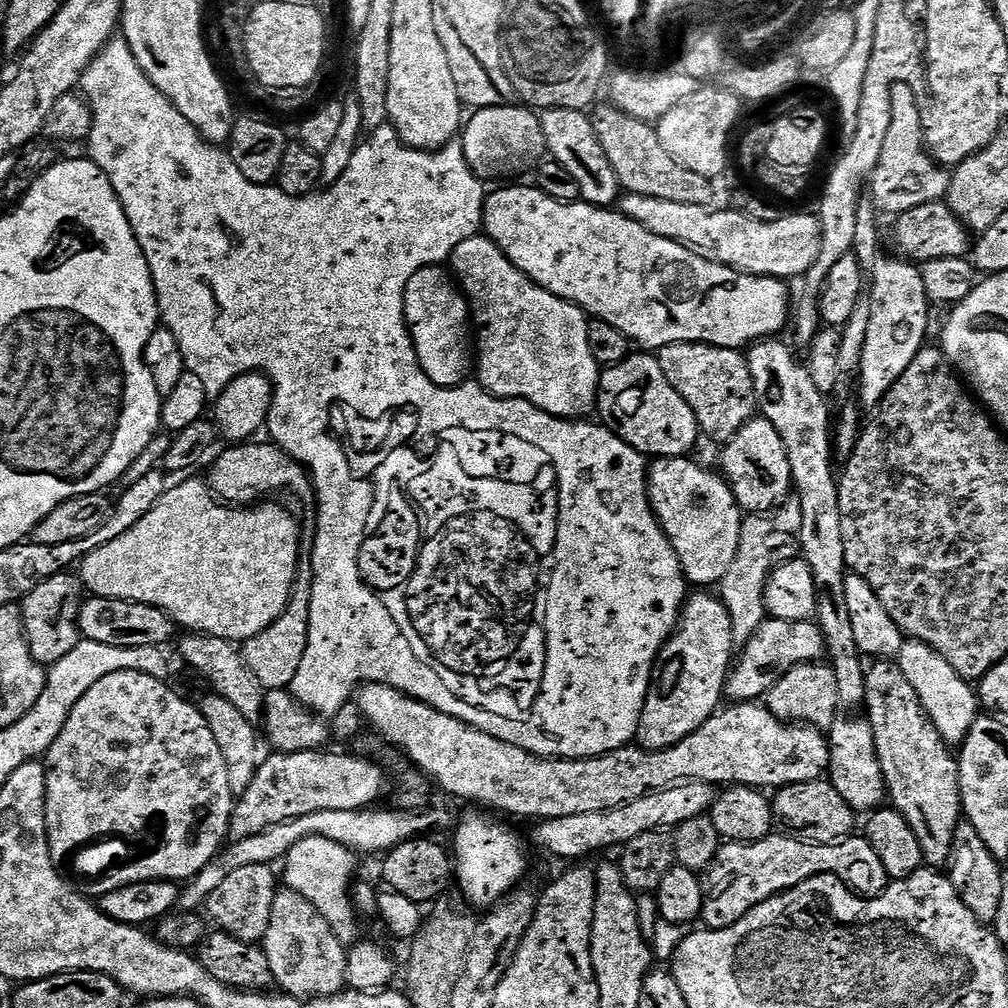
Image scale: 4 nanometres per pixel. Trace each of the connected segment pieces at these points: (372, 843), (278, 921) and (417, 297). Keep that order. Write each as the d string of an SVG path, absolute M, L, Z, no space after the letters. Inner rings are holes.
M446 805L437 808L425 807L423 810L376 810L377 808L360 809L358 811L316 811L302 815L282 823L269 824L262 831L249 837L231 841L222 851L218 852L206 867L195 878L191 879L182 889L178 899L183 911L195 911L203 907L209 896L226 879L228 873L242 866L264 863L271 865L274 860L283 859L291 846L306 836L322 836L347 848L363 852L387 852L402 841L423 837L432 827L451 829L454 824L452 812Z
M289 890L277 891L270 907L269 925L262 939L262 947L266 954L266 962L270 962L272 977L285 993L299 998L332 996L345 991L348 978L348 953L345 945L340 945L336 937L337 929L329 924L320 909L315 908L306 898Z
M420 268L409 280L407 277L403 281L404 321L408 324L408 333L412 335L420 369L435 384L452 386L470 368L469 353L468 356L464 353L470 348L470 313L463 291L445 269L444 272L440 268Z

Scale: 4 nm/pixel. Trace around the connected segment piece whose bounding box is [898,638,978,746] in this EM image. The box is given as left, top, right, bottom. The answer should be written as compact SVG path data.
M905 639L898 653L898 663L902 674L906 674L910 686L914 686L914 694L922 702L926 714L934 722L938 734L945 744L959 746L968 736L978 715L978 696L967 679L942 658L942 654L934 651L930 645L923 644L920 640Z

